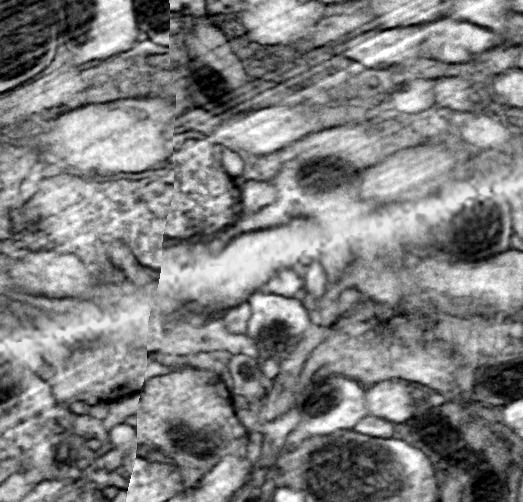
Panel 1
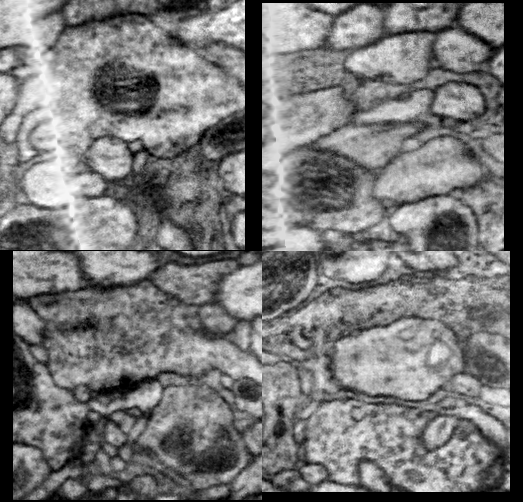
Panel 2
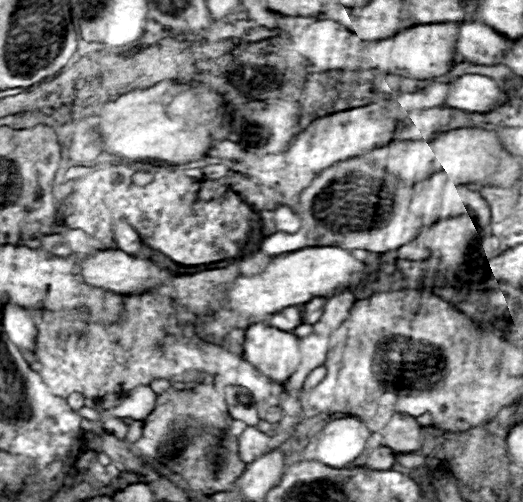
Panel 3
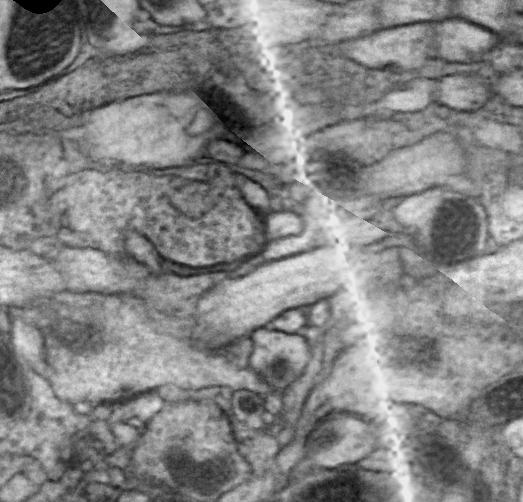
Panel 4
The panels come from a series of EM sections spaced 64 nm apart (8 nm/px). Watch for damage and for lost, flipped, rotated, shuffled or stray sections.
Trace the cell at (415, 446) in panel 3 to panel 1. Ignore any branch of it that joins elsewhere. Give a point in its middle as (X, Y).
(392, 400)

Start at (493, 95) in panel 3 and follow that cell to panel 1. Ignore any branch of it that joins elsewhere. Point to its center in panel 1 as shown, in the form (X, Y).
(459, 95)

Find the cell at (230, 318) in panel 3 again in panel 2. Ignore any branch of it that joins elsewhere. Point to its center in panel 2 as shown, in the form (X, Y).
(215, 318)

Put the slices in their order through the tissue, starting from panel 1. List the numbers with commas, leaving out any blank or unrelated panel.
1, 4, 2, 3

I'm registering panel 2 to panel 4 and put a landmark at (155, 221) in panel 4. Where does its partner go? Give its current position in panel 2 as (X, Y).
(391, 454)

